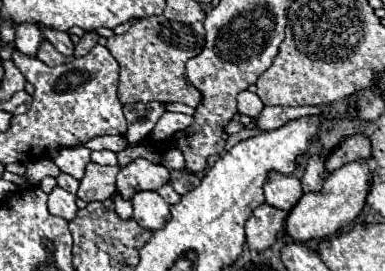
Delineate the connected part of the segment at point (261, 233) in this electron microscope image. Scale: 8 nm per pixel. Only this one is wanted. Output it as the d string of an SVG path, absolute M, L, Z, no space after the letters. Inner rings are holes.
M260 205L254 209L252 217L246 221L246 247L254 253L266 251L274 241L276 235L284 229L288 213L282 213L280 209L270 209L270 205Z

